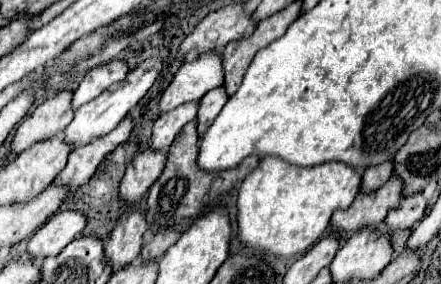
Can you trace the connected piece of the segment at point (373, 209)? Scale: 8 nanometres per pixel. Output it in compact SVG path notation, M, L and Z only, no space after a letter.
M392 176L382 188L370 194L358 194L348 210L332 214L334 232L358 232L368 226L378 226L384 222L388 210L396 208L402 198L402 182Z

